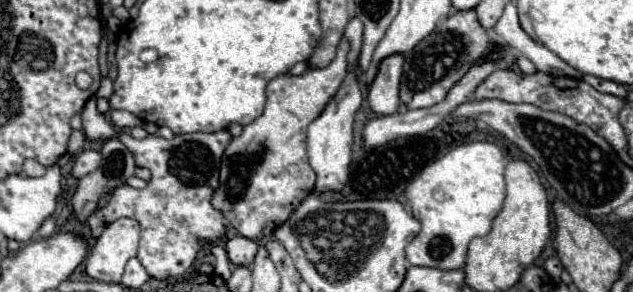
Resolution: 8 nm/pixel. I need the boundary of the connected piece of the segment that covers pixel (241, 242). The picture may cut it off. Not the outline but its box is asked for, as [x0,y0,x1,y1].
[226,235,258,265]

